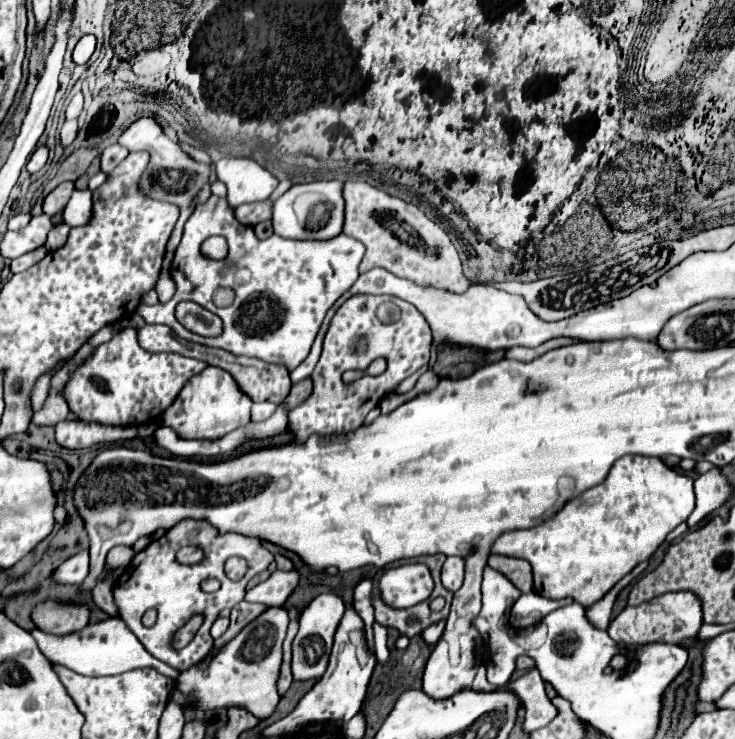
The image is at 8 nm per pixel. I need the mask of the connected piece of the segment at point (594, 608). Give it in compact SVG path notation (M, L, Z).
M640 562L632 572L628 572L618 584L614 584L614 588L610 588L610 592L606 592L600 600L596 600L592 606L586 608L586 616L590 620L590 624L594 624L596 628L600 630L608 630L608 624L610 624L610 612L612 612L612 606L614 606L614 600L618 596L618 592L630 582L630 580L636 580L642 572L646 570L646 562Z

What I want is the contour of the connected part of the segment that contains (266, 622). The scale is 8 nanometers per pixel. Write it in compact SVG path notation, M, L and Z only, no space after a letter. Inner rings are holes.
M270 606L254 618L242 632L232 638L220 652L220 704L244 706L258 720L266 720L278 706L276 680L282 662L282 642L288 630L288 610L284 606ZM252 644L252 660L246 660Z

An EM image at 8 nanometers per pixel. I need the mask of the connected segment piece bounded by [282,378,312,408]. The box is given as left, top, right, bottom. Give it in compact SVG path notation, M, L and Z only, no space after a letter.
M306 378L306 380L302 380L302 382L294 384L294 386L292 386L292 390L290 390L290 394L284 398L282 406L284 406L284 408L294 408L294 406L298 406L298 404L304 400L304 396L308 396L308 394L310 394L310 388L312 388L310 378Z

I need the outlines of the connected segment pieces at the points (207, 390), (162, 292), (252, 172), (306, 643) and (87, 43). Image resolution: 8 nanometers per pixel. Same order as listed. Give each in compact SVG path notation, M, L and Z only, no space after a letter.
M206 366L202 372L192 376L176 400L162 412L160 426L170 426L182 438L200 438L200 440L216 440L224 434L240 428L250 422L250 406L252 400L234 384L234 378L216 366Z
M168 270L160 272L160 280L156 284L156 292L158 292L160 302L168 302L174 296L174 282L170 280L170 272Z
M222 158L214 164L214 168L216 176L228 186L228 204L232 208L256 202L256 178L274 178L252 158Z
M320 594L316 596L304 610L300 618L300 630L292 642L292 676L294 680L310 680L310 678L320 678L326 672L332 642L334 642L334 632L338 628L338 622L344 614L344 602L336 594Z
M90 34L88 36L82 36L82 40L76 44L74 54L72 54L74 64L86 64L90 60L94 48L96 48L96 38L90 36Z

